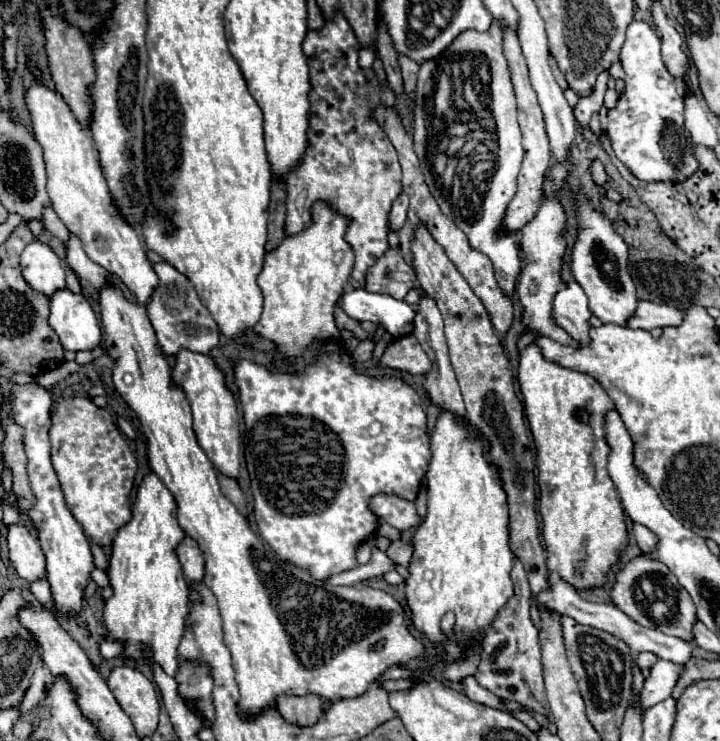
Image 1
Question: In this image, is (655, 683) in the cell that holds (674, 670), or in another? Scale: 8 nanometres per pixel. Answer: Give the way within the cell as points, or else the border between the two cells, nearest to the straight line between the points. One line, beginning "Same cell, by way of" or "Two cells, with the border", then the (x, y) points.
Same cell, by way of (661, 672)

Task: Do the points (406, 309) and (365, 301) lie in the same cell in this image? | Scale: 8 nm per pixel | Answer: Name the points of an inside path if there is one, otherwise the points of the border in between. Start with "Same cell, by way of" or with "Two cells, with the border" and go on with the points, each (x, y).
Same cell, by way of (386, 305)

